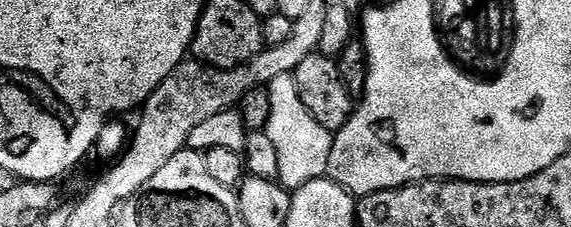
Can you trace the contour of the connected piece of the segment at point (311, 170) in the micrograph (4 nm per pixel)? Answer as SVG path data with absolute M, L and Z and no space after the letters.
M282 74L266 87L270 94L270 122L266 131L278 153L279 183L289 190L295 190L306 186L306 182L321 179L328 170L333 133L316 121L306 106L302 106L295 75Z

